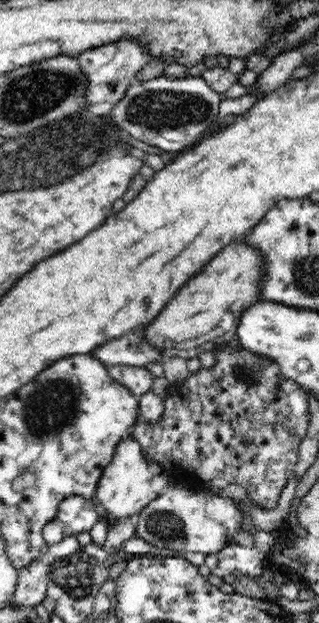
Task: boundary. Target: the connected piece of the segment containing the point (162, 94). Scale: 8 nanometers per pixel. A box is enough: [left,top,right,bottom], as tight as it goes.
[107,76,220,152]

